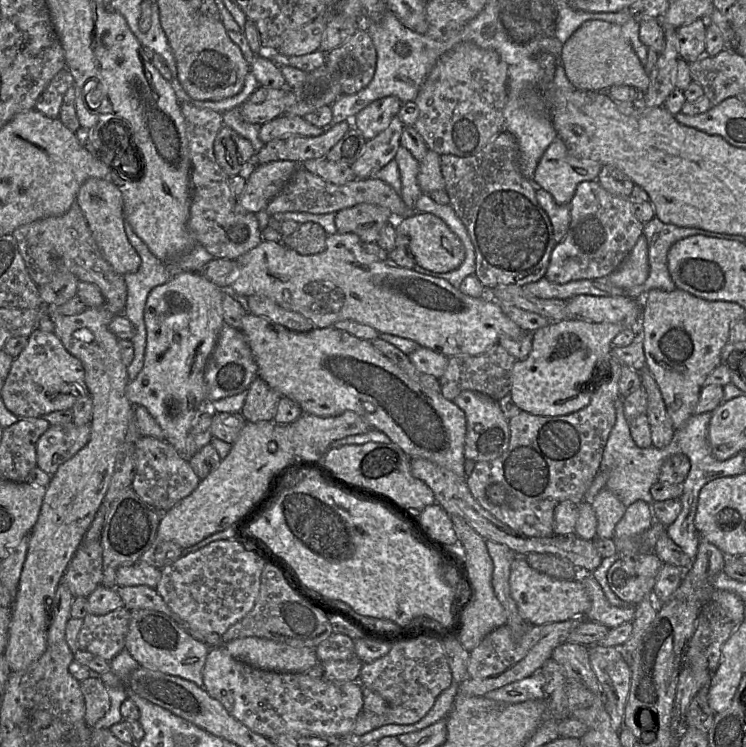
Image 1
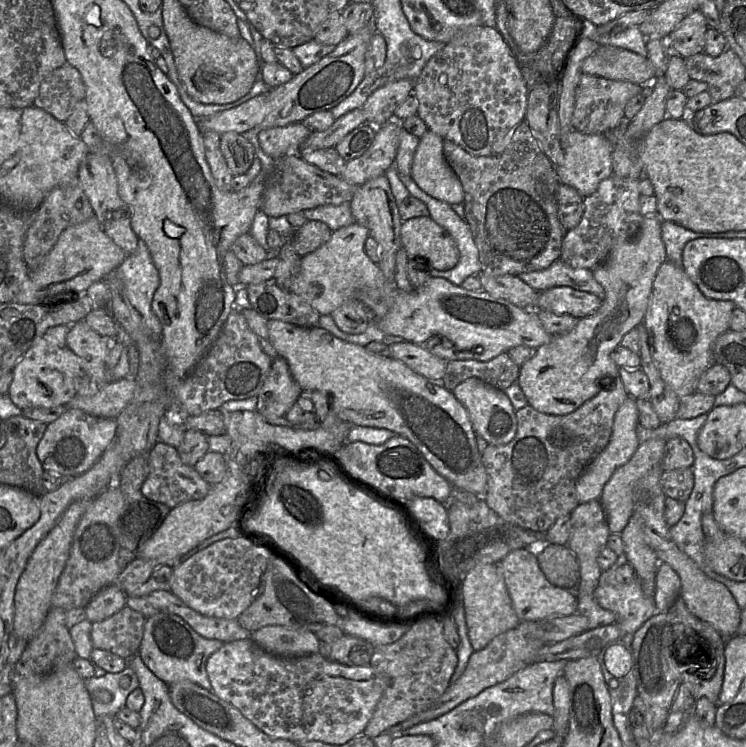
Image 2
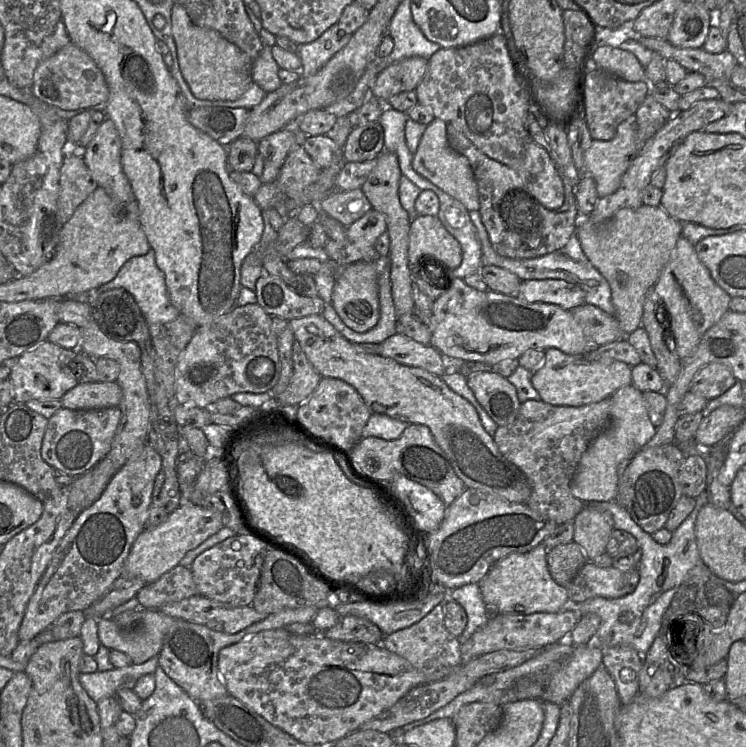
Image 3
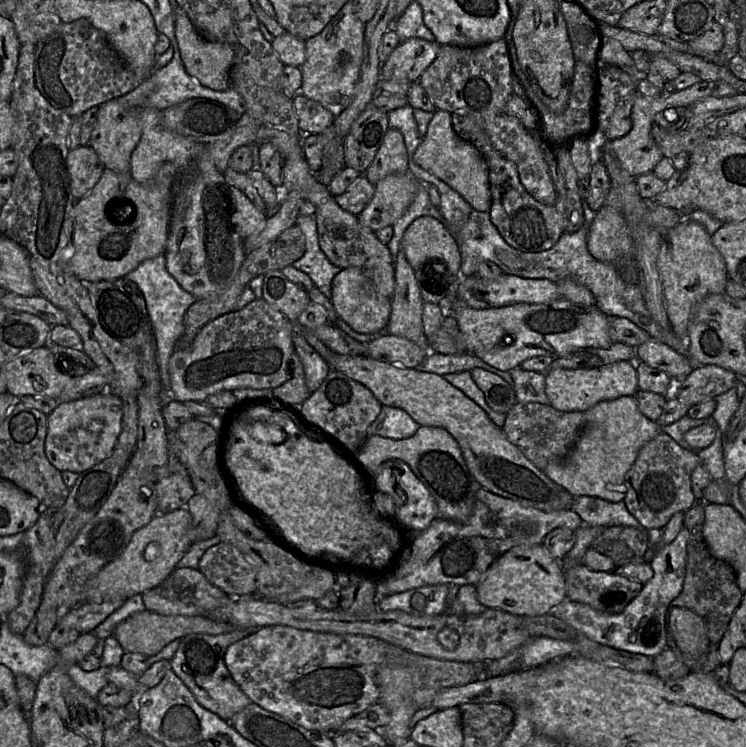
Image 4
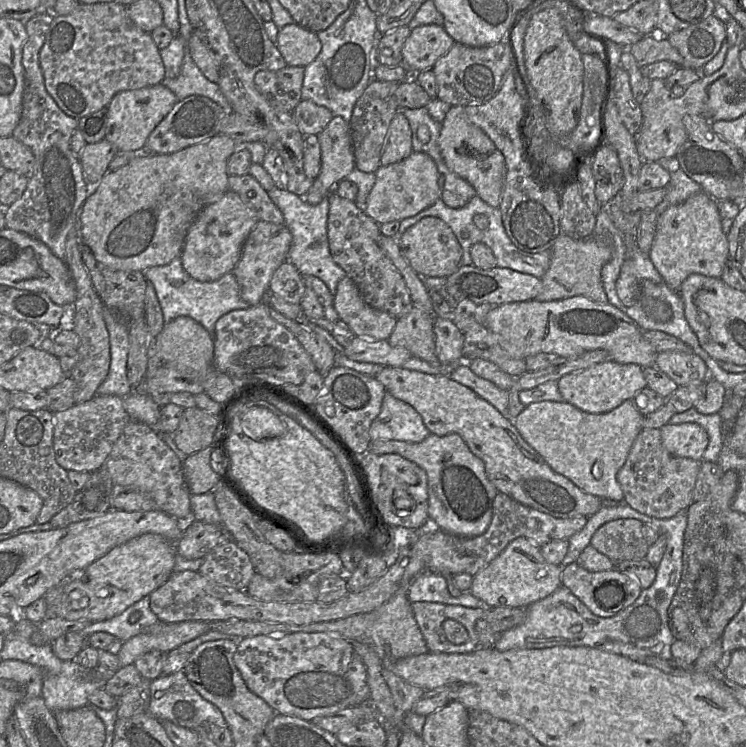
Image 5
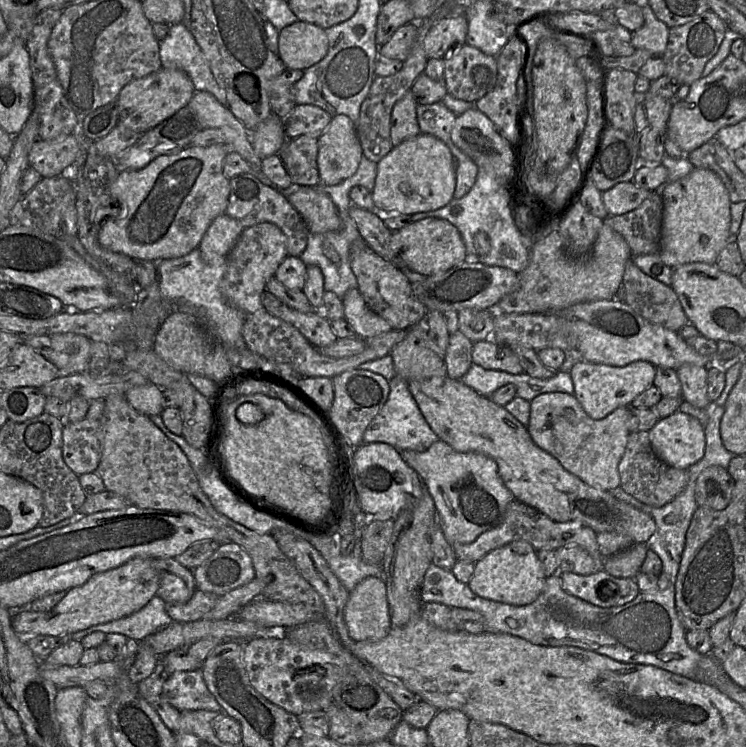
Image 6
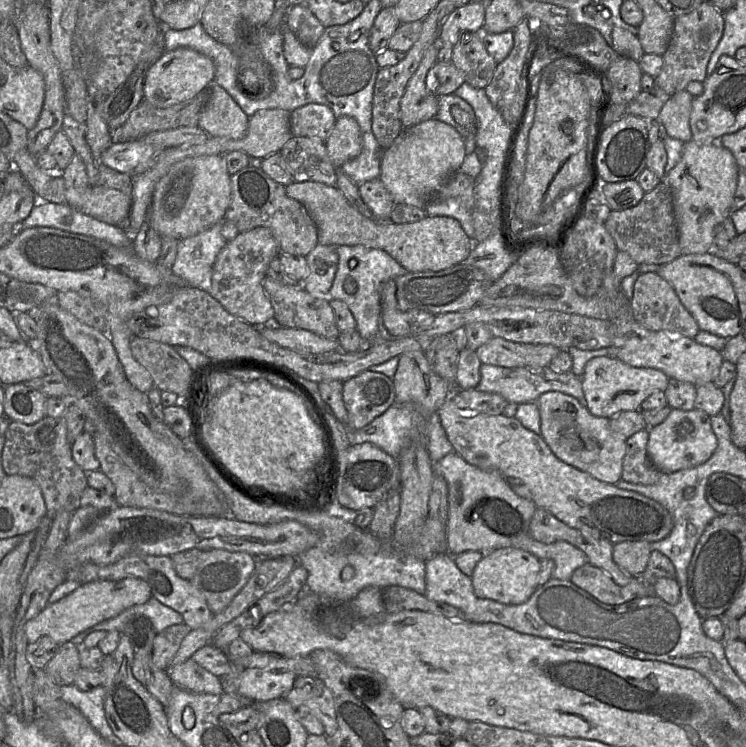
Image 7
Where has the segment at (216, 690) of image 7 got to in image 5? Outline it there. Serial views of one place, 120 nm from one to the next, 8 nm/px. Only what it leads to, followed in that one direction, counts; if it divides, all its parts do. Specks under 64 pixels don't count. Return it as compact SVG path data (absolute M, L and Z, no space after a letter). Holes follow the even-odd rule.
M178 671L161 675L151 680L151 698L146 712L160 721L170 721L178 726L196 730L201 725L227 726L221 711L211 702L205 700L190 684L185 673Z

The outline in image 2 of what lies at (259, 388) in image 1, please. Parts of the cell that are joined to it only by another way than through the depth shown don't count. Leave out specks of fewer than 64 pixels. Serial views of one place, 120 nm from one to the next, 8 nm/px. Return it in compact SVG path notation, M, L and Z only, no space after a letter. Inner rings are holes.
M277 356L257 395L256 411L268 418L281 418L294 405L303 389L294 380L287 361Z

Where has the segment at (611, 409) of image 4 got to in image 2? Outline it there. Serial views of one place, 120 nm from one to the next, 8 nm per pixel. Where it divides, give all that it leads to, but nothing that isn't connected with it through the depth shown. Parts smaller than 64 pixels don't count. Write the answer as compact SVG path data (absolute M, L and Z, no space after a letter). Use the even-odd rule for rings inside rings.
M628 396L616 412L608 445L588 464L576 482L576 497L579 503L599 500L602 490L612 474L635 454L640 445L637 437L638 425L639 415L636 399Z

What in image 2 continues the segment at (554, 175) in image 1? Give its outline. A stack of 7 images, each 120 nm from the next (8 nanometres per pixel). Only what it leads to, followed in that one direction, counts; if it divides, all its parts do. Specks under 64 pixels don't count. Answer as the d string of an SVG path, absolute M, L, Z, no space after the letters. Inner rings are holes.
M560 130L560 139L561 139L561 146L564 150L564 161L561 165L556 167L556 172L559 177L559 183L569 185L573 188L575 188L583 197L589 196L593 194L600 182L608 177L611 177L613 175L613 167L612 167L612 152L614 150L614 145L610 137L608 137L608 134L587 134L587 133L582 133L578 131L571 131L567 137L565 135L561 135L561 130Z

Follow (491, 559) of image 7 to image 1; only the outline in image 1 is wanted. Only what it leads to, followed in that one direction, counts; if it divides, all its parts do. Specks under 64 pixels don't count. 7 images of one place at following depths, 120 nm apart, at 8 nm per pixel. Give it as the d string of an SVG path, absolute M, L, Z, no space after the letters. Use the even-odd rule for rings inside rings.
M516 556L511 565L510 591L520 616L530 625L562 622L585 617L591 607L588 592L579 579L561 580L533 569L524 556Z

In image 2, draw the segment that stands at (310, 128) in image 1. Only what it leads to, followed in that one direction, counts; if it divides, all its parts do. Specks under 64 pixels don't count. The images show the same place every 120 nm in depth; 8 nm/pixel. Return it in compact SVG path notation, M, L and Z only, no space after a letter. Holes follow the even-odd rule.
M296 122L283 127L260 130L258 142L261 149L277 161L290 154L297 154L311 133L302 122Z

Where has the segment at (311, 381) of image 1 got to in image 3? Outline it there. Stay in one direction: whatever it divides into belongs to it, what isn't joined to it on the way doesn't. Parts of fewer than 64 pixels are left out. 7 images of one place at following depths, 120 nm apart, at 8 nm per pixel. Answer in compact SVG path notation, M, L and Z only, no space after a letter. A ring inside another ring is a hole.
M314 314L289 321L295 341L299 343L307 359L322 378L337 378L354 387L372 414L383 414L406 422L429 428L437 445L445 453L455 474L466 488L475 488L497 495L509 502L526 503L531 495L531 484L527 476L499 451L494 439L483 428L473 405L452 391L440 376L423 369L398 364L380 355L358 352L354 344L345 339L322 314Z

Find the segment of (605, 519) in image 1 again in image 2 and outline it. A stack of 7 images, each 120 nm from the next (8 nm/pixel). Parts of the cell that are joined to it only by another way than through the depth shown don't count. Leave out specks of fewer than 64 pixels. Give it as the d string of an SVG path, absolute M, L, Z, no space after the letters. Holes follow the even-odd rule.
M652 438L640 443L635 454L622 466L616 469L605 484L599 501L605 511L609 531L620 534L633 514L633 488L637 481L644 477L654 466L660 465L667 441L663 438Z

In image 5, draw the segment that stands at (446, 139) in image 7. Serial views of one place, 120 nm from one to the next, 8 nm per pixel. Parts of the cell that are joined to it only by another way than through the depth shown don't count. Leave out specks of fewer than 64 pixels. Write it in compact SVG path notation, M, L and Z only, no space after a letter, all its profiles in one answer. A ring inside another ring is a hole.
M412 151L399 162L380 165L375 175L376 180L363 211L378 224L414 216L431 206L442 195L444 177L439 173L433 158L424 152Z

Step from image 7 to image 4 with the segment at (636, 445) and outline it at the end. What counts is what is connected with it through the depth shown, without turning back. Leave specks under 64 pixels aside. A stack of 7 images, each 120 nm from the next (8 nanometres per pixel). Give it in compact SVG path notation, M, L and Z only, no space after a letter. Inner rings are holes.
M660 431L645 444L627 474L623 502L643 529L662 529L677 512L685 512L697 500L691 488L691 474L700 464L696 451L681 447L672 437Z

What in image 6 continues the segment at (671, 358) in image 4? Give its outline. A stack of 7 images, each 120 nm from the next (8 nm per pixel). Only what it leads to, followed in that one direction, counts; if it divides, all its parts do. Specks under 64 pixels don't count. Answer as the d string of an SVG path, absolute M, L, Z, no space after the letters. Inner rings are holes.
M684 364L676 369L683 400L697 408L706 409L711 405L707 395L707 371L707 367L692 364Z

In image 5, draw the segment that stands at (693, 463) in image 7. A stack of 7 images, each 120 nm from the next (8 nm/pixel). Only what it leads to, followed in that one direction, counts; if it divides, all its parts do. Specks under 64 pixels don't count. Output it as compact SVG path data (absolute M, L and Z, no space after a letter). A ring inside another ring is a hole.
M697 423L665 424L660 428L665 448L674 456L703 460L709 442L706 430Z

